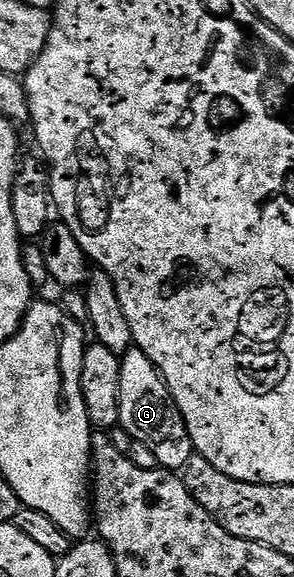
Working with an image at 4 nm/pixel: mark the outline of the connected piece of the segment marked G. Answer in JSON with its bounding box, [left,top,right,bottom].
[119,346,195,470]

